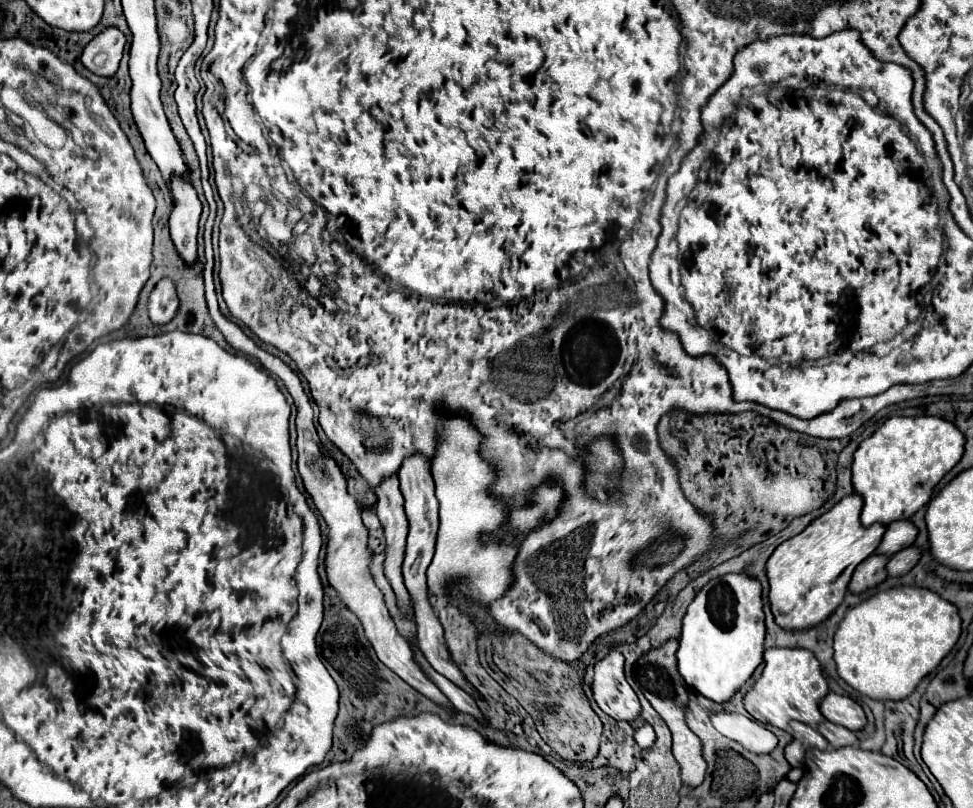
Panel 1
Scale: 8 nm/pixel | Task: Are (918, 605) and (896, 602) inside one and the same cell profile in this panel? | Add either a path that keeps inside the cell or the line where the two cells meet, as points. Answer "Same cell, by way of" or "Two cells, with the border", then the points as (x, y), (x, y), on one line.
Same cell, by way of (908, 602)

